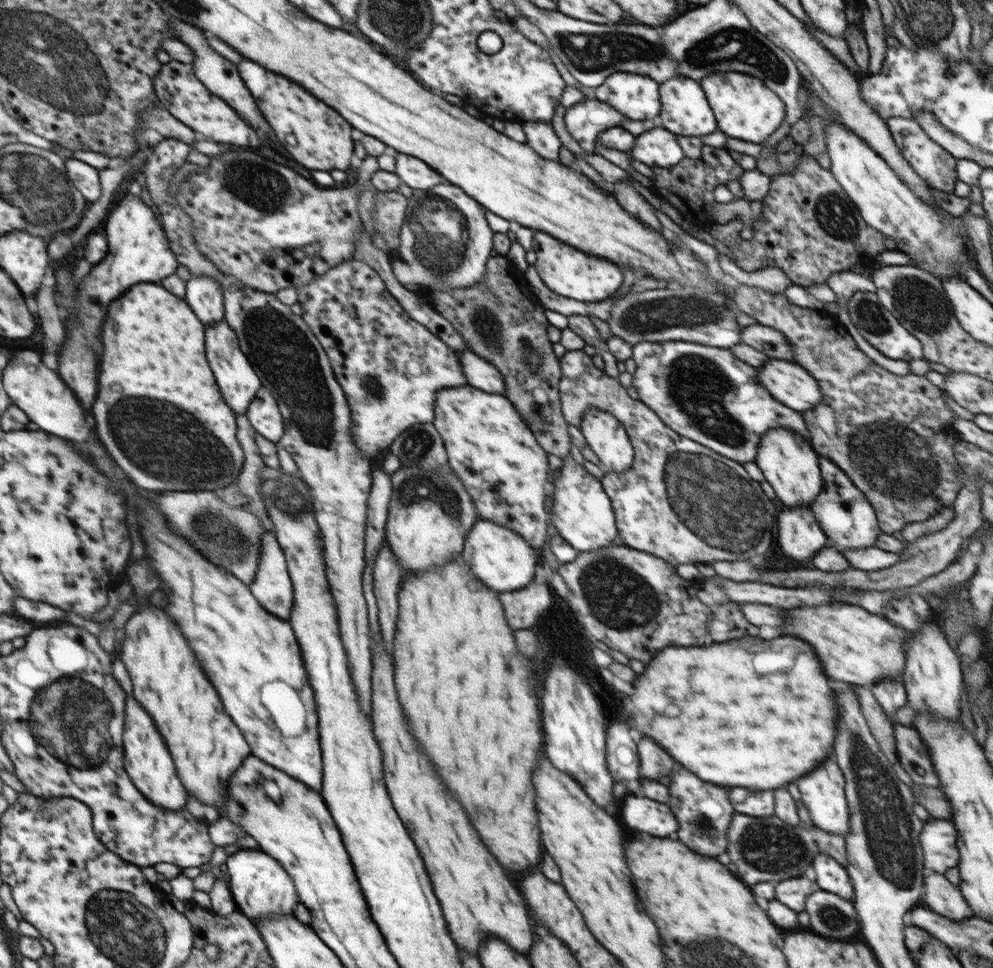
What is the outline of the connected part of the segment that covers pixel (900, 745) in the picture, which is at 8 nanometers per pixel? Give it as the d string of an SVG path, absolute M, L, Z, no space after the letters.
M896 723L893 729L899 762L913 782L939 788L938 775L918 731L900 723Z

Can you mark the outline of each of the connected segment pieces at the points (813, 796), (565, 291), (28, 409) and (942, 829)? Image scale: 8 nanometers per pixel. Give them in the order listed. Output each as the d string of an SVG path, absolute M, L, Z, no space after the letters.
M824 760L818 768L802 776L798 782L798 788L802 792L802 800L809 810L810 820L816 827L830 832L830 834L840 834L845 837L849 831L849 808L845 797L844 776L836 762Z
M536 232L531 250L537 256L535 269L538 271L542 282L556 294L573 298L580 302L600 302L614 294L622 286L622 272L612 262L602 258L586 258L580 250L544 234Z
M22 350L12 356L3 370L3 386L8 386L8 394L12 394L12 402L22 408L28 418L38 424L44 432L52 433L69 441L84 442L93 439L90 436L90 426L86 422L85 412L78 396L74 398L72 390L62 382L58 371L53 371L42 362L42 356L32 350Z
M929 818L919 832L919 841L923 850L925 870L944 874L957 866L959 852L956 846L958 831L951 820Z

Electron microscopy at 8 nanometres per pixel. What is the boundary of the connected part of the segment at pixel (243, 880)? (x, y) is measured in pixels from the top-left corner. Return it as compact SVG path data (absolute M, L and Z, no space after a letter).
M240 849L231 854L225 863L226 870L228 870L226 881L237 908L242 914L247 914L253 922L259 918L271 916L271 914L293 914L299 902L294 881L287 870L275 858L272 858L272 855L256 849Z

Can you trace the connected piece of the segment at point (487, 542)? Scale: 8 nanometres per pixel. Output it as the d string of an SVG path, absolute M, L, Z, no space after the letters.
M479 518L469 530L461 553L464 563L470 567L474 577L484 585L498 592L513 592L524 589L534 581L536 566L540 559L519 534L507 526L500 526L491 520Z

